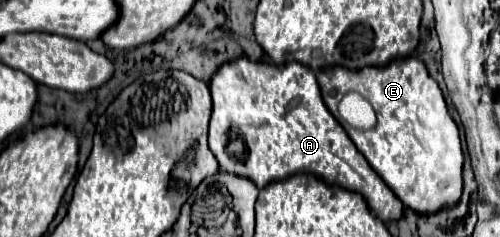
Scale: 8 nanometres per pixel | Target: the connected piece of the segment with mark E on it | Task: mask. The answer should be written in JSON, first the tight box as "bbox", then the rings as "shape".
{"bbox":[317,57,463,213],"shape":[[[401,57],[381,67],[331,67],[329,71],[331,73],[319,69],[317,83],[325,105],[335,117],[339,117],[337,103],[347,91],[361,93],[373,105],[377,113],[377,125],[373,129],[361,131],[345,121],[341,121],[341,125],[359,153],[403,201],[403,205],[419,213],[435,213],[435,209],[441,209],[443,205],[455,205],[463,189],[459,129],[449,115],[437,81],[427,73],[425,63],[417,57]]]}

